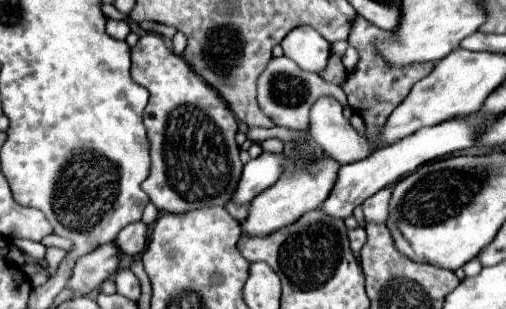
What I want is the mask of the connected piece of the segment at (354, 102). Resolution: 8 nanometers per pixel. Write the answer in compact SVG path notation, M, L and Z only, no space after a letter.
M358 16L352 24L352 32L348 36L348 44L354 46L360 54L360 60L356 64L356 68L352 72L348 72L346 80L342 82L342 90L346 92L348 96L348 104L362 116L364 124L366 124L366 136L368 140L376 142L380 130L384 128L388 116L392 114L392 110L410 94L412 86L422 80L424 76L428 76L434 68L432 62L418 62L418 64L412 64L412 66L390 66L386 64L384 60L380 60L380 54L378 54L378 44L374 40L384 42L384 40L392 40L394 36L390 32L384 32L380 28L376 28L374 24L370 24L368 20L364 20L362 16Z

